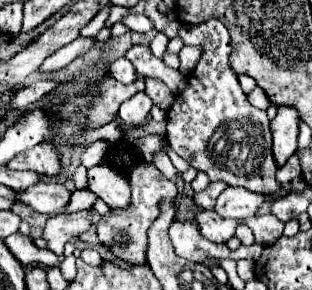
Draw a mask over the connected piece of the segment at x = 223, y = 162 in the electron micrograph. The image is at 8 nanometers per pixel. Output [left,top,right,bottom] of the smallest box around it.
[167,19,281,193]

